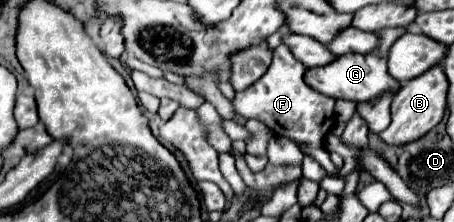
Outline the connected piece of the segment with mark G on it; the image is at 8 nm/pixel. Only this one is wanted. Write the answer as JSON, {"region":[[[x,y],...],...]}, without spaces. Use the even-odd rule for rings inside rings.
{"region":[[[343,54],[337,56],[333,62],[319,66],[319,68],[307,68],[305,82],[313,90],[329,96],[329,98],[343,98],[351,102],[365,102],[377,98],[385,90],[399,90],[399,82],[395,82],[387,72],[387,60],[377,58],[375,54]]]}

